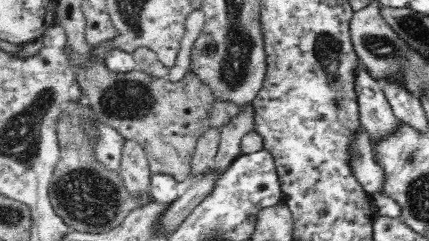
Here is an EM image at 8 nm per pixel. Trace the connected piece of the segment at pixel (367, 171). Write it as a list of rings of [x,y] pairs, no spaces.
[[[361,129],[356,134],[354,145],[355,164],[352,170],[364,190],[369,195],[383,194],[386,192],[386,170],[372,157],[371,146],[367,134]]]

